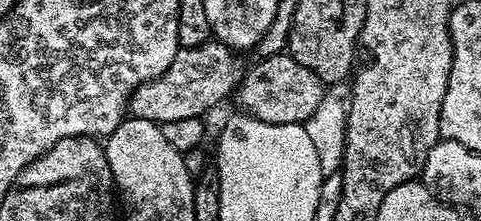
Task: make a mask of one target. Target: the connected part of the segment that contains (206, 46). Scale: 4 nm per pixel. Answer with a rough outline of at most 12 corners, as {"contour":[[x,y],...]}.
{"contour":[[219,41],[181,47],[132,94],[134,119],[199,119],[237,90],[242,67]]}

